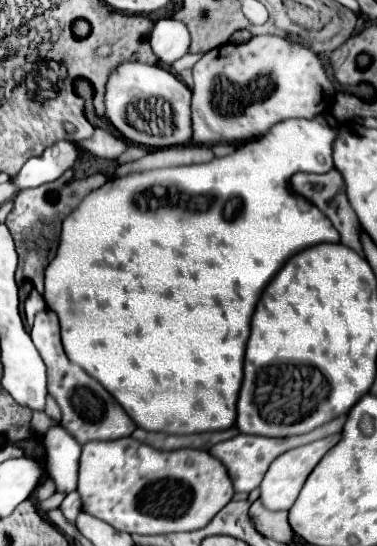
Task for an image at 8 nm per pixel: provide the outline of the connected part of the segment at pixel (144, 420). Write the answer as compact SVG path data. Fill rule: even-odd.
M318 115L312 121L306 119L286 119L274 125L266 135L252 143L240 145L234 153L226 157L214 157L200 165L166 167L152 171L128 173L124 177L112 177L106 185L98 187L94 193L86 195L82 205L74 209L62 221L62 235L56 257L46 267L46 289L44 301L60 319L61 341L68 359L80 365L90 377L100 381L110 395L122 405L130 419L146 431L164 431L168 435L190 435L204 431L222 431L236 421L236 399L242 383L242 363L246 341L250 335L250 319L254 305L262 295L270 279L282 269L282 265L298 251L318 245L318 243L338 243L338 231L324 213L314 205L302 203L290 189L290 177L297 172L322 174L334 167L332 163L332 141L338 135L338 121L332 115Z

